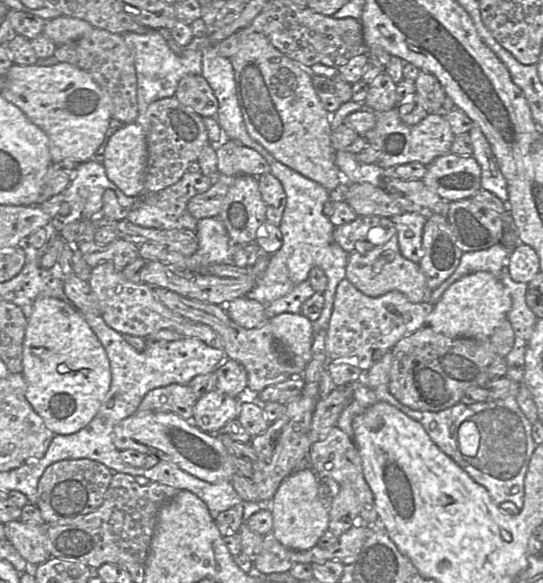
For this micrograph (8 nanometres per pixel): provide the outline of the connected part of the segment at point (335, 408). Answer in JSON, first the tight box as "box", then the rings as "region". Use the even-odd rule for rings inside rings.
{"box":[310,385,353,443],"region":[[[351,385],[335,387],[331,393],[317,401],[312,414],[310,440],[314,443],[326,436],[337,425],[342,411],[353,399]]]}

